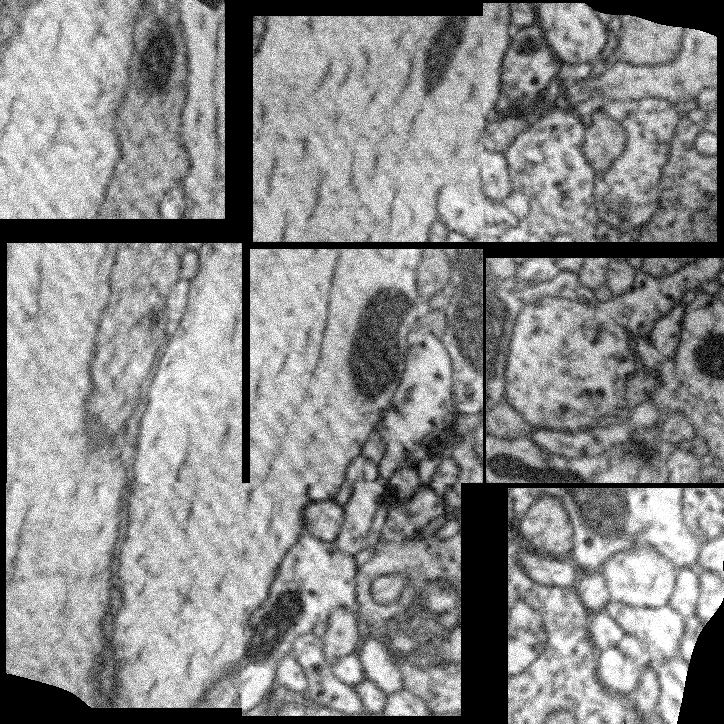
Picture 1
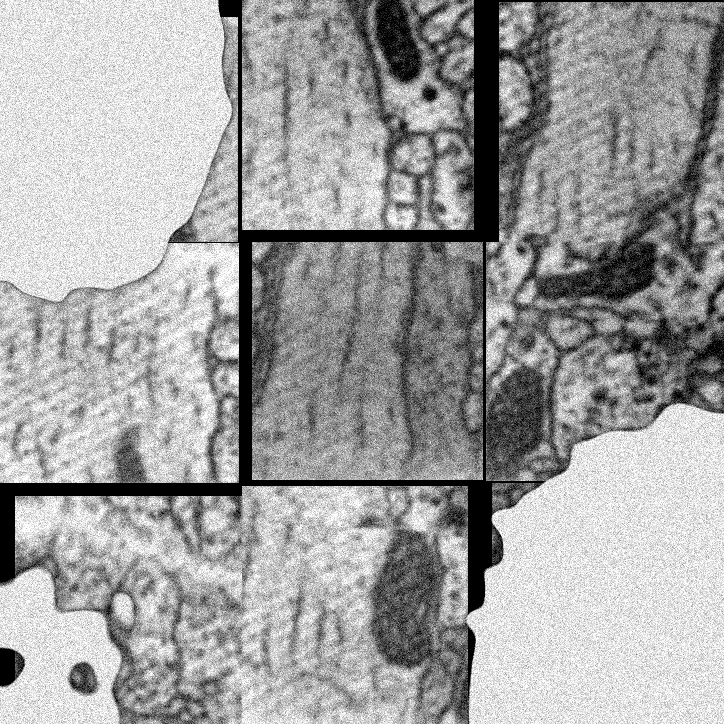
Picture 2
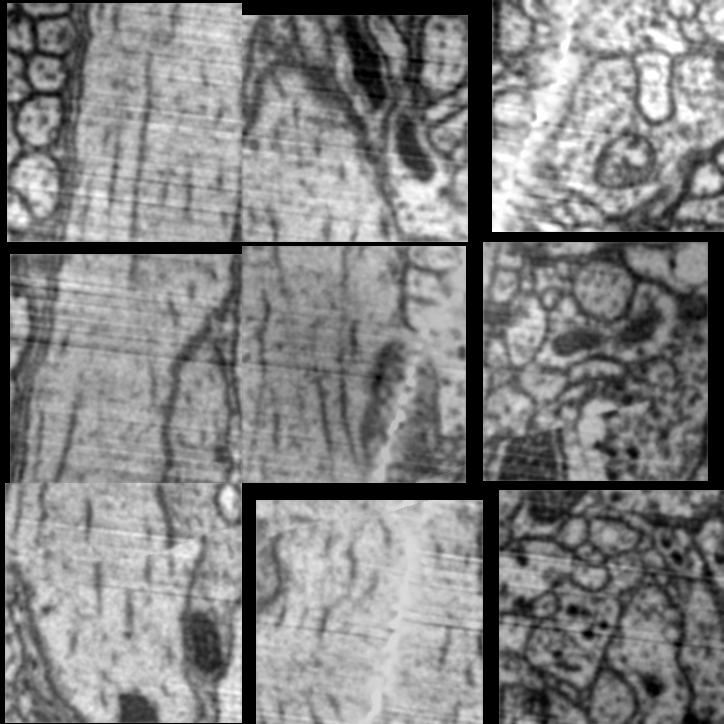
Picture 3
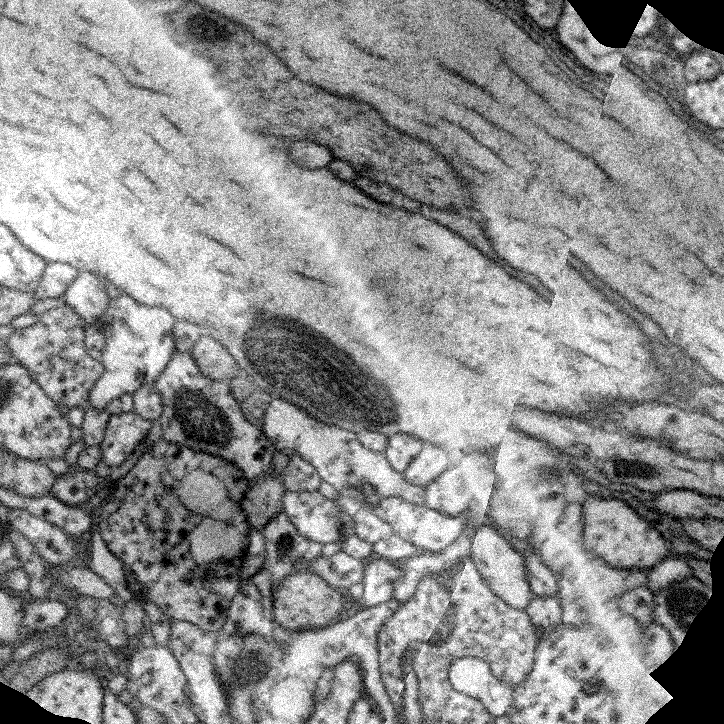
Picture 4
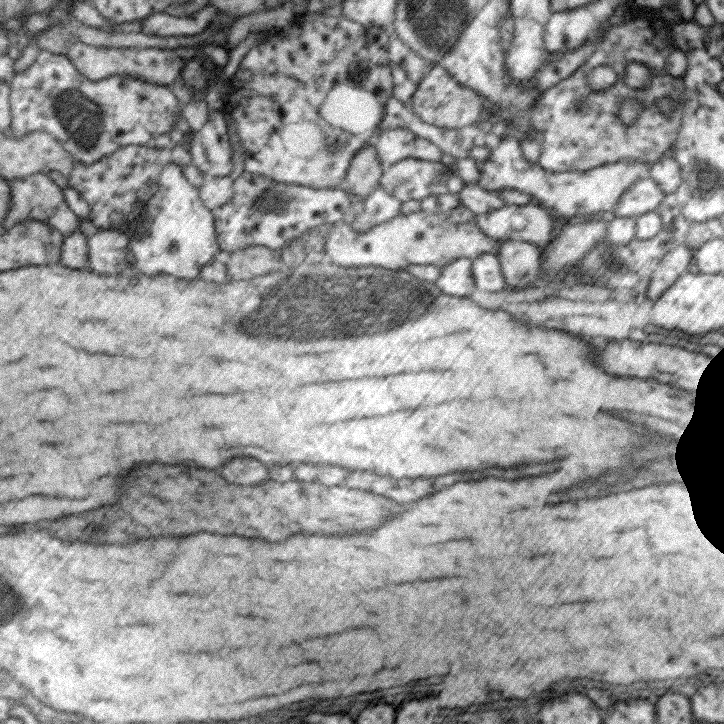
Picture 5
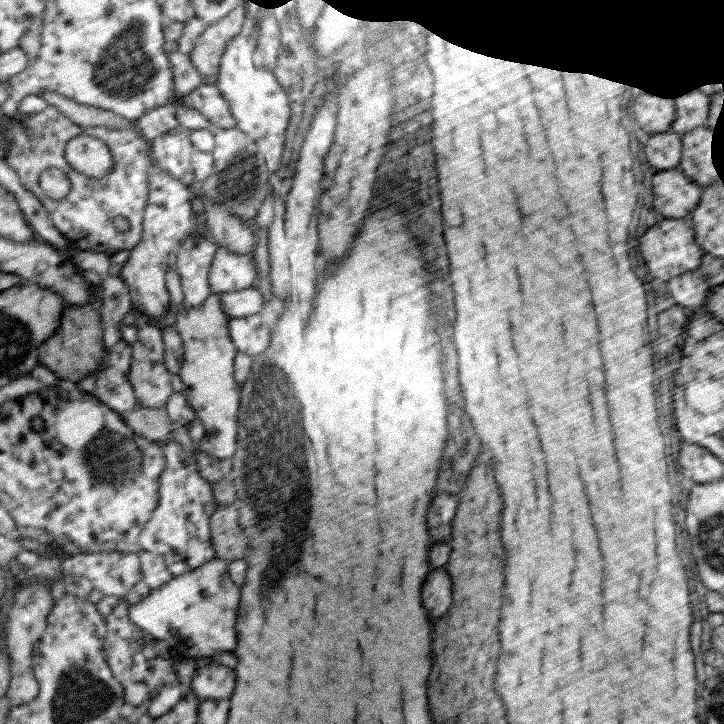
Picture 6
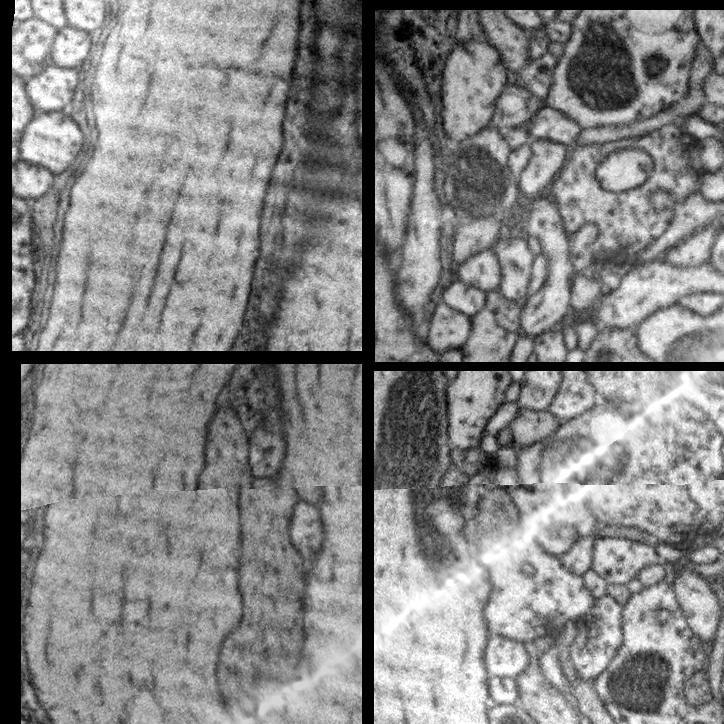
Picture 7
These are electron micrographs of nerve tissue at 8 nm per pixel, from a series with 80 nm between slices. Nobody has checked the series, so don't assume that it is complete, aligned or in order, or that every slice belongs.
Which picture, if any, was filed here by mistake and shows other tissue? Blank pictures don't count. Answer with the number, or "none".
none

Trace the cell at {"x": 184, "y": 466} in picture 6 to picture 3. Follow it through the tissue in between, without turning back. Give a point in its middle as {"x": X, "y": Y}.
{"x": 527, "y": 471}

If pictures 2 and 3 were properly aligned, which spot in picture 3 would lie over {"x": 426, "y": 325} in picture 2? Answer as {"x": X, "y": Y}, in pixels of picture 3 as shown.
{"x": 179, "y": 425}

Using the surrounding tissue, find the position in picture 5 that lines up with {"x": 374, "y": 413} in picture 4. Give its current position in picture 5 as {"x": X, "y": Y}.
{"x": 416, "y": 296}

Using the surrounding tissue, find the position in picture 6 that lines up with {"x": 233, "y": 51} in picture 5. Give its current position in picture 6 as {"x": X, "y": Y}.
{"x": 14, "y": 547}

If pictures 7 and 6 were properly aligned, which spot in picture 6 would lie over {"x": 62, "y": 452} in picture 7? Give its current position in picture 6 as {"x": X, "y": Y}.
{"x": 639, "y": 544}

